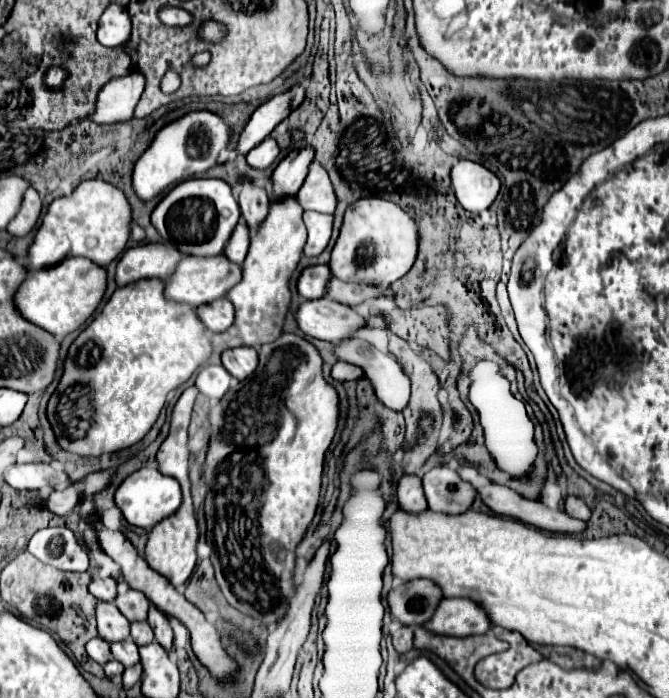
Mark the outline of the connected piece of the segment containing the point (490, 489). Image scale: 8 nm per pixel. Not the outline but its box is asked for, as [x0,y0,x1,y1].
[478,483,586,533]

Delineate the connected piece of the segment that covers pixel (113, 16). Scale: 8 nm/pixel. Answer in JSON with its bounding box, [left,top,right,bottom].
[98,3,130,47]

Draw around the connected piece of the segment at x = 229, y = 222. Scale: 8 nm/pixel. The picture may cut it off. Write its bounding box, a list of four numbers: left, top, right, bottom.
[152,179,240,257]

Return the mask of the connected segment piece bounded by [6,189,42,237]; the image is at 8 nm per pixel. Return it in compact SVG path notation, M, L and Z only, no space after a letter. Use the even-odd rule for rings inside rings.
M28 189L24 193L24 199L22 199L22 205L18 209L18 213L14 215L14 219L8 223L8 233L10 235L28 235L30 229L34 227L34 223L38 221L40 217L40 209L42 209L42 201L38 197L38 193L34 189Z

